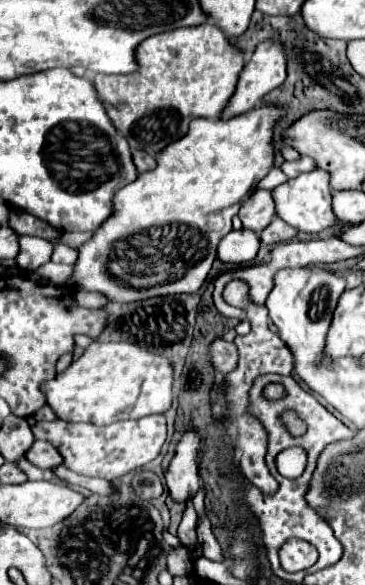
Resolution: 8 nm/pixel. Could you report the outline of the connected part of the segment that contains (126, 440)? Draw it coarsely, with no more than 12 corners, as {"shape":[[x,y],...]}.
{"shape":[[166,418],[36,422],[82,476],[114,480],[158,458]]}

